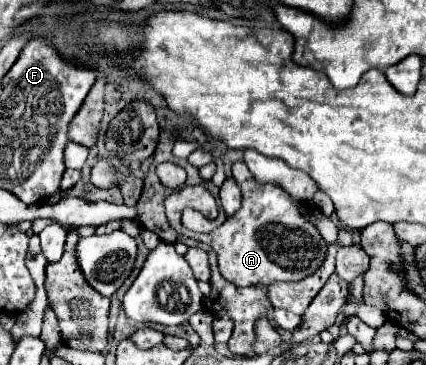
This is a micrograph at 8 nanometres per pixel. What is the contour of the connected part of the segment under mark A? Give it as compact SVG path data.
M244 162L232 164L232 178L242 188L240 210L208 234L194 234L194 240L208 244L218 256L220 274L236 286L268 282L298 282L312 276L324 262L328 244L294 204L292 196L276 184L258 184Z

